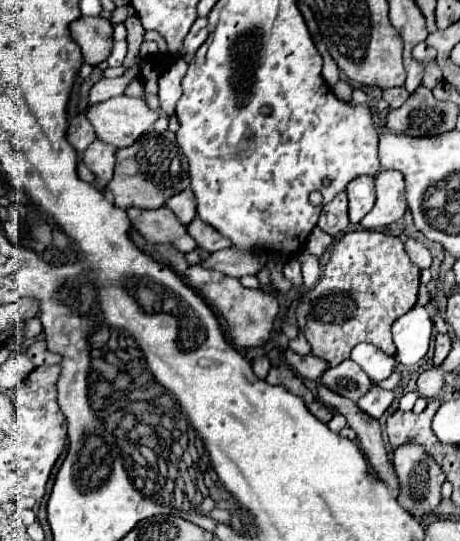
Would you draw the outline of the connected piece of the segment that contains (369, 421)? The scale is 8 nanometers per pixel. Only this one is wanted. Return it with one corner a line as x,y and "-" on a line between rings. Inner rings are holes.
317,382
317,396
323,404
333,406
339,414
343,414
347,418
347,424
357,432
359,444
361,444
367,460
371,462
371,466
377,470
377,474
383,478
385,484
397,488
397,476
393,472
393,466
389,464
389,458
387,458
387,452
383,446
379,420
375,420
369,414
365,414
363,410
359,410
359,406
355,402
335,394
333,390
327,390
327,386
323,386
321,382

